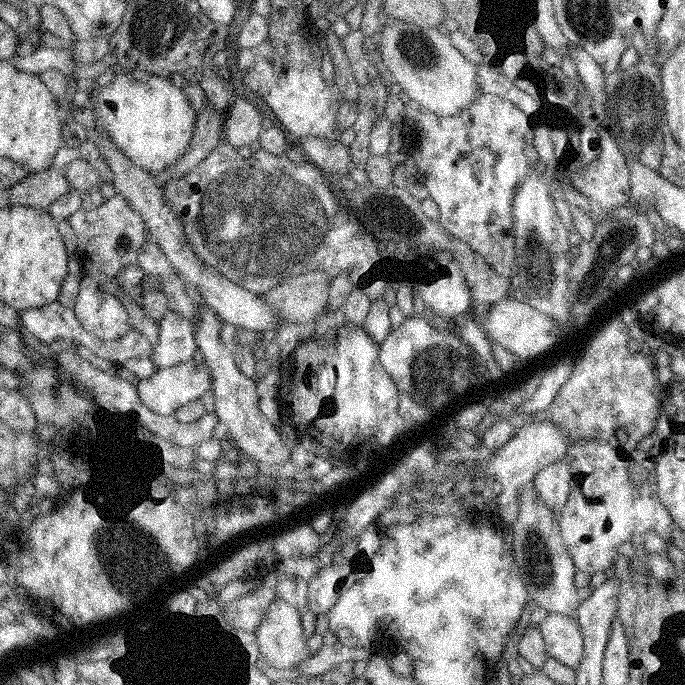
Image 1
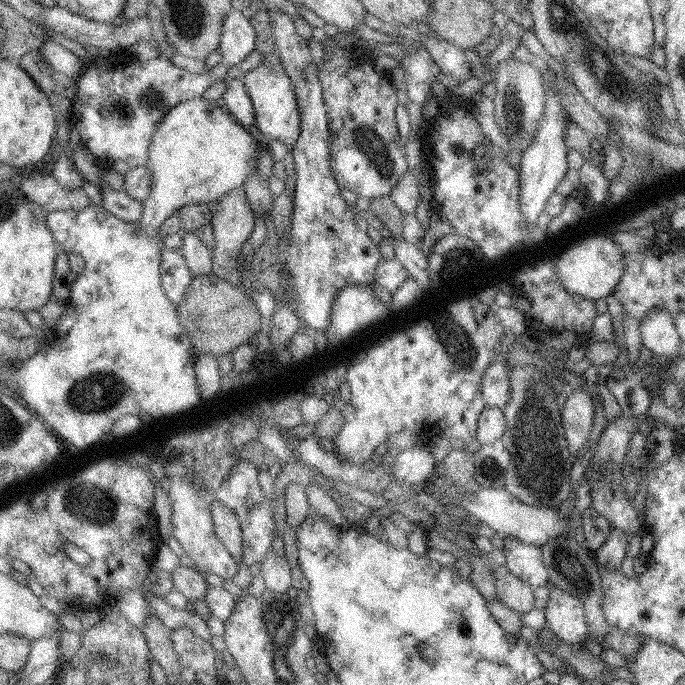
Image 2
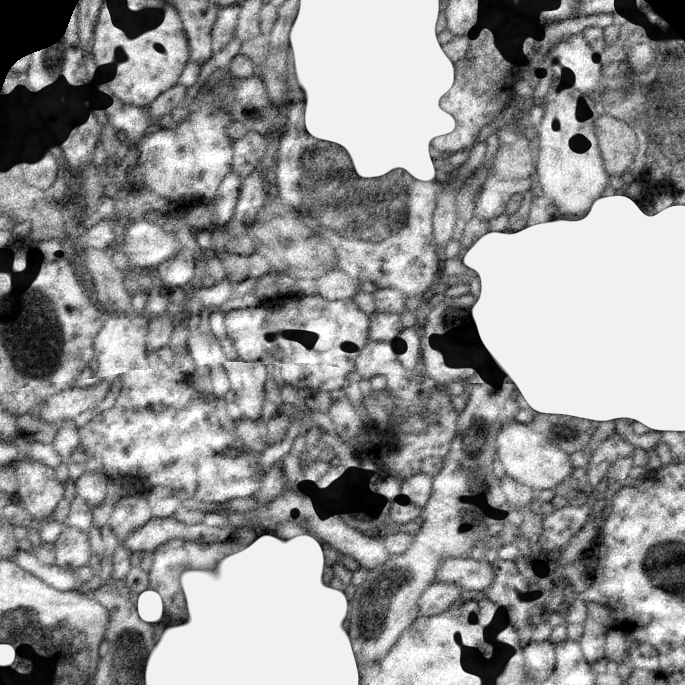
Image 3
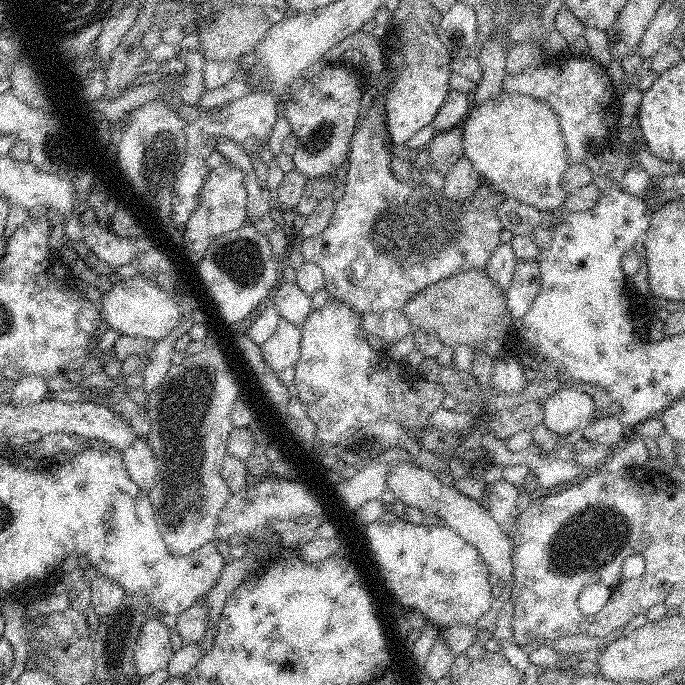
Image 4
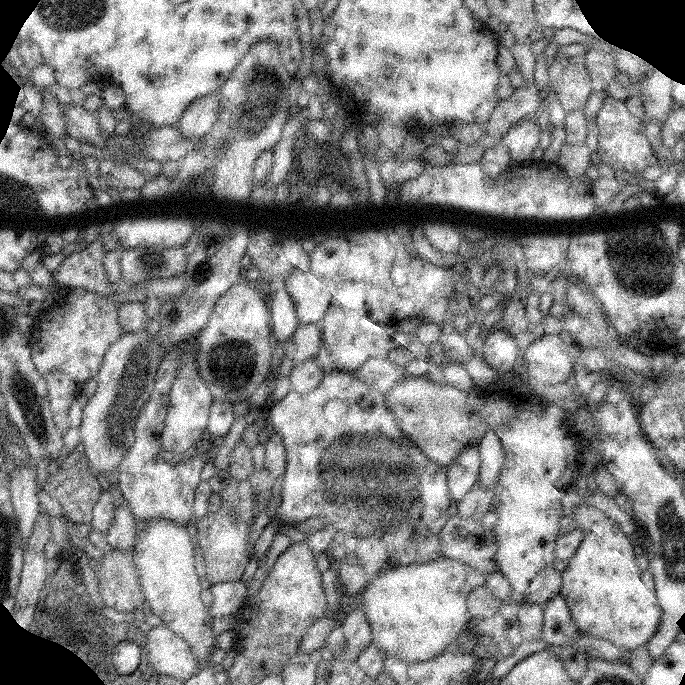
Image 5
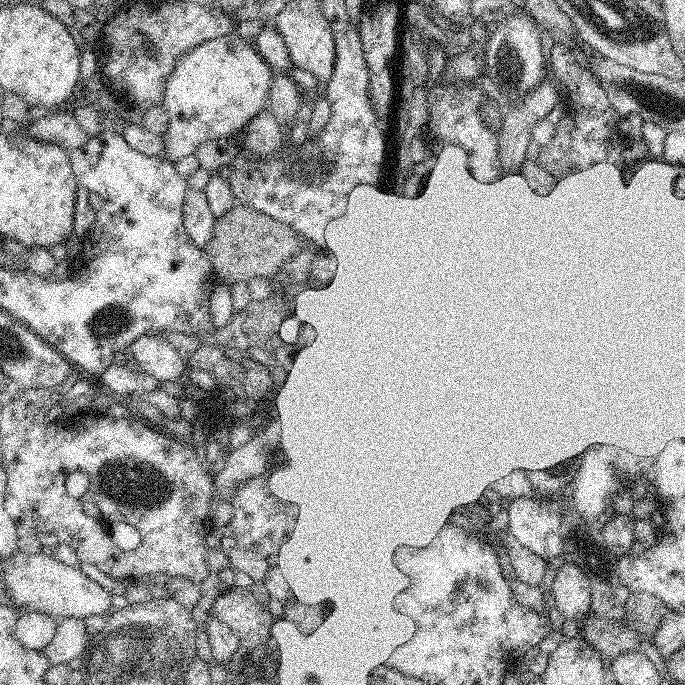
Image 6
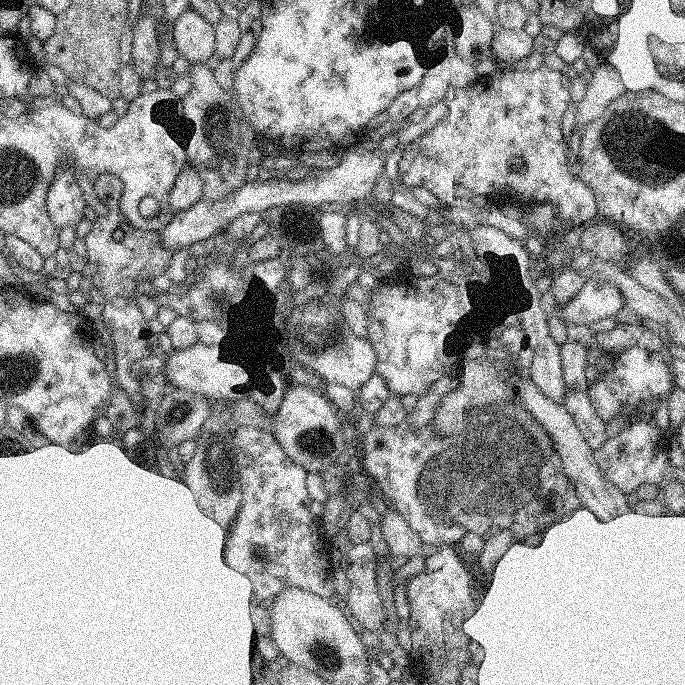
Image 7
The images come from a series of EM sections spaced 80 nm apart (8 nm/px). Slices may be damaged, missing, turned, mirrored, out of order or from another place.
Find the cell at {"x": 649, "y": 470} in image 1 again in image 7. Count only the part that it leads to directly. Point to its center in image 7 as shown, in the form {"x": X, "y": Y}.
{"x": 12, "y": 161}

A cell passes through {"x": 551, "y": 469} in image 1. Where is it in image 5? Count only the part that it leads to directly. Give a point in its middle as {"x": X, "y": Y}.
{"x": 198, "y": 120}

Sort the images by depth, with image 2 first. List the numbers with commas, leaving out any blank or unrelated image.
2, 6, 4, 5, 3, 7, 1

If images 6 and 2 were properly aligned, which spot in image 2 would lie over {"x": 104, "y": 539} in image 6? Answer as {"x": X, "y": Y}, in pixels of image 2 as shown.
{"x": 65, "y": 560}

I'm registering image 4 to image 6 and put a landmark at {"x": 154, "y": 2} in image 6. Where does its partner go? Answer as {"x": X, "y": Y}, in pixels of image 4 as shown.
{"x": 567, "y": 59}

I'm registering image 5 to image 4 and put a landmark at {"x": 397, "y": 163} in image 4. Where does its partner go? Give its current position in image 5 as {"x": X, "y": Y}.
{"x": 315, "y": 527}

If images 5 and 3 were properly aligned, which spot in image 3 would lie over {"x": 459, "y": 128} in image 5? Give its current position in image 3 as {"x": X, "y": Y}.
{"x": 197, "y": 531}

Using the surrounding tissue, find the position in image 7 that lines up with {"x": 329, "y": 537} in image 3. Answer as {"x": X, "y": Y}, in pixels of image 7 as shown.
{"x": 304, "y": 181}

